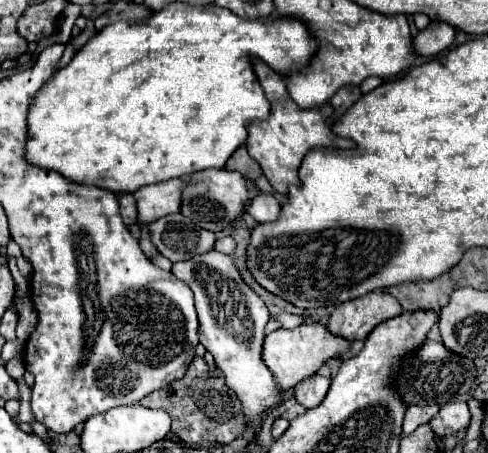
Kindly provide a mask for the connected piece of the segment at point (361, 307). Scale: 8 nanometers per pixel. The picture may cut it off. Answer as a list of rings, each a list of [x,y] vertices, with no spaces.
[[[375,290],[339,304],[327,320],[327,330],[349,342],[363,342],[377,324],[403,314],[401,304],[387,292]]]

